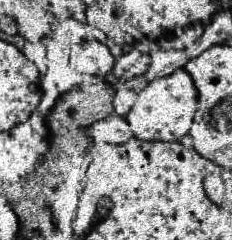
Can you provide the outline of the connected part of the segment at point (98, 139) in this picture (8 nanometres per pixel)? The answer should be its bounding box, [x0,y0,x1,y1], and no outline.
[90,115,130,145]

